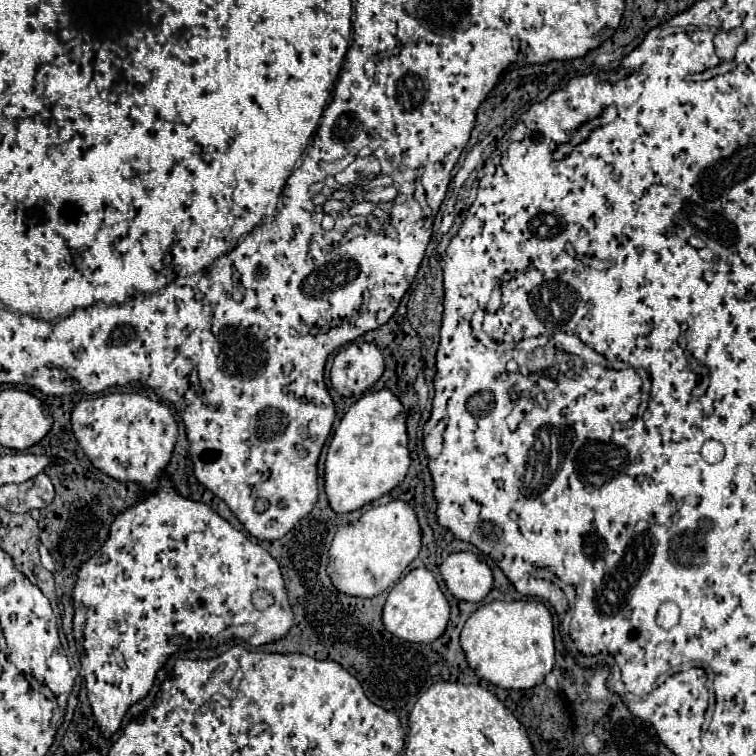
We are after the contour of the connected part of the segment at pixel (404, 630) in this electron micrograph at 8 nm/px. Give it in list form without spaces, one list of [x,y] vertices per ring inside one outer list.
[[[425,567],[409,571],[387,595],[383,605],[383,625],[389,633],[411,643],[431,643],[447,627],[449,621],[449,603],[441,593],[435,577]]]

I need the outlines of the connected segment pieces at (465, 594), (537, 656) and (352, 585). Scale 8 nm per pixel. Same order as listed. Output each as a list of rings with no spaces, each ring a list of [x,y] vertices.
[[[451,553],[439,569],[447,591],[459,601],[479,603],[493,587],[489,565],[475,553]]]
[[[491,601],[479,607],[461,631],[461,647],[477,677],[501,689],[531,689],[553,669],[553,619],[541,601]]]
[[[391,501],[367,509],[357,521],[339,529],[327,557],[327,573],[345,595],[351,597],[377,597],[389,589],[409,563],[419,555],[421,527],[415,511],[405,501]]]

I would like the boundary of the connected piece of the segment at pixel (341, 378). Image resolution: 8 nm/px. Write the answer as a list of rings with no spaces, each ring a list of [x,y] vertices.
[[[357,339],[335,355],[329,379],[341,397],[359,397],[383,375],[383,369],[385,363],[377,345]]]

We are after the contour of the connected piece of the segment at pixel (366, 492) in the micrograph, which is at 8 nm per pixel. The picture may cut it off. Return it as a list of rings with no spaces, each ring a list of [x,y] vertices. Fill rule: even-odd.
[[[389,391],[365,393],[343,415],[327,449],[325,459],[325,493],[335,513],[349,513],[377,501],[397,487],[409,469],[407,425],[401,401]]]

